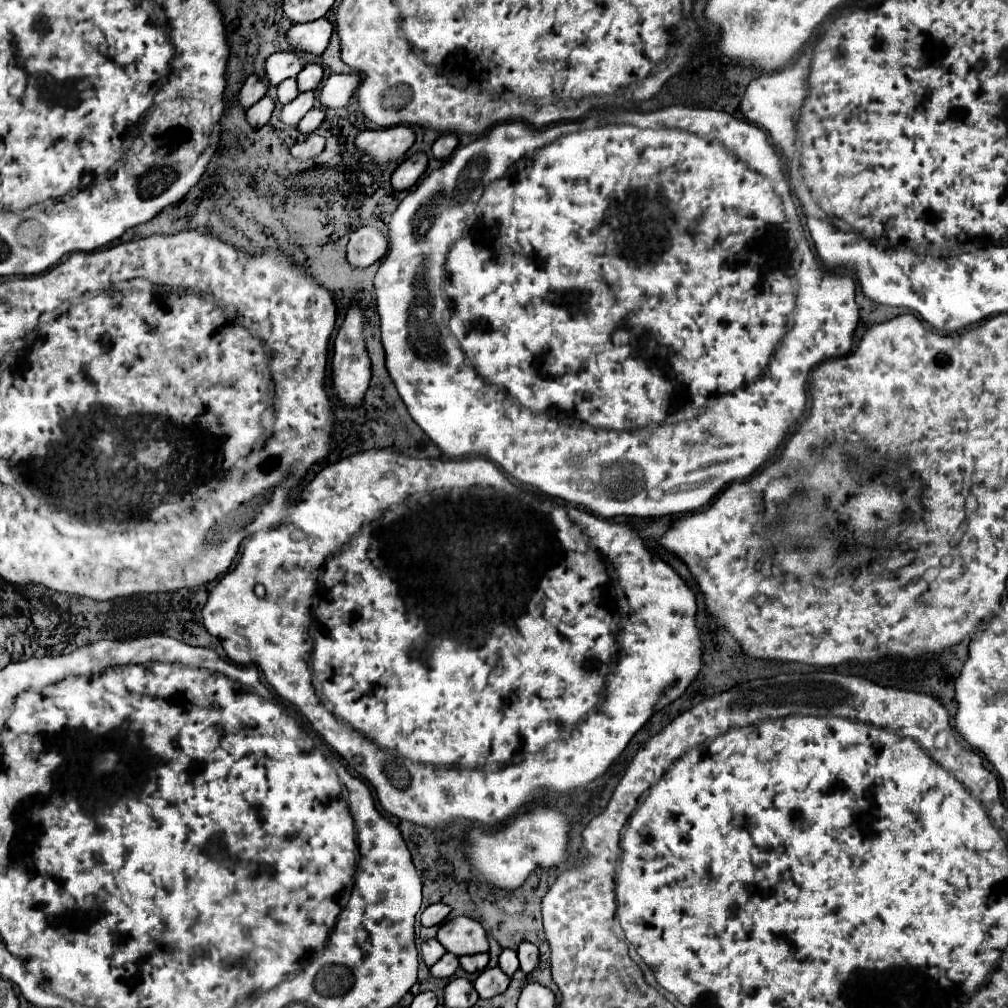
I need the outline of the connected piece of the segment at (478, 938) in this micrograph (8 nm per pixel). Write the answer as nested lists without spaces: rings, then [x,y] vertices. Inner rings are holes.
[[[457,916],[445,922],[437,932],[437,940],[447,948],[447,952],[455,956],[479,954],[489,950],[483,926],[467,916]]]

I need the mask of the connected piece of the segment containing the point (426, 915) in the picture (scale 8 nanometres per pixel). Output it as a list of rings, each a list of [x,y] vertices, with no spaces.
[[[441,902],[439,904],[431,904],[421,912],[421,924],[423,926],[437,926],[447,918],[449,912],[451,912],[451,908],[447,904],[441,904]]]

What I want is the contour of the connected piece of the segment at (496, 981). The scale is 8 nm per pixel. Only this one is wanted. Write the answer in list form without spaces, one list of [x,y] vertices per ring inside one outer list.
[[[495,966],[495,968],[487,968],[479,974],[479,978],[475,980],[475,990],[481,998],[493,998],[493,996],[505,992],[509,982],[511,982],[511,978],[499,966]]]

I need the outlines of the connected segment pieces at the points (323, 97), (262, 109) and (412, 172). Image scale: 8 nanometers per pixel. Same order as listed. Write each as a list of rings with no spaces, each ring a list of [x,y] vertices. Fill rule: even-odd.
[[[353,72],[351,74],[331,74],[319,90],[319,104],[323,108],[347,106],[357,86],[359,86],[359,76]]]
[[[263,96],[255,106],[251,106],[247,110],[247,118],[249,118],[249,124],[253,128],[261,128],[269,122],[271,118],[271,112],[273,112],[273,100],[269,96]]]
[[[425,152],[411,154],[407,160],[403,160],[395,168],[395,172],[391,176],[393,188],[395,190],[409,190],[411,186],[415,186],[415,182],[425,172],[425,168],[427,168],[427,156],[425,156]]]

